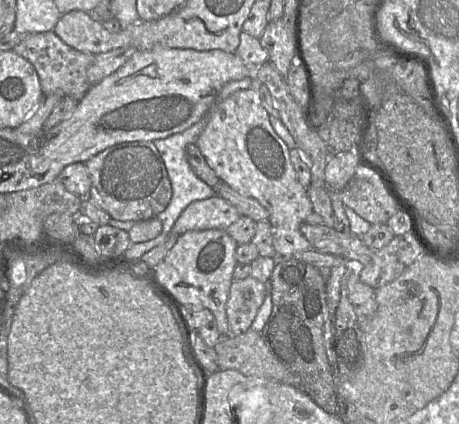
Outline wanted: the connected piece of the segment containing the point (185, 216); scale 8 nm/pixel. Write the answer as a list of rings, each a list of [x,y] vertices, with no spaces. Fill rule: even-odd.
[[[219,195],[191,202],[175,221],[170,234],[187,231],[225,230],[240,217],[237,209]]]

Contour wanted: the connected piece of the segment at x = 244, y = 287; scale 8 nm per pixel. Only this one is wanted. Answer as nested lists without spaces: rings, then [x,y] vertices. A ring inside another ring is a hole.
[[[250,275],[232,280],[226,302],[230,336],[239,336],[250,326],[266,296],[266,286]]]

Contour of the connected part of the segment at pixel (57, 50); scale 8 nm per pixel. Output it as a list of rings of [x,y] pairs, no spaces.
[[[53,31],[30,34],[12,50],[33,65],[38,74],[43,95],[58,93],[63,97],[81,100],[92,86],[87,78],[87,70],[95,55],[71,48]]]

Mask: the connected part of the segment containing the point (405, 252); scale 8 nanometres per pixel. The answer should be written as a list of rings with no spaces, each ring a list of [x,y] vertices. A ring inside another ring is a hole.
[[[410,232],[395,235],[389,244],[375,251],[372,261],[360,270],[359,279],[377,290],[399,277],[422,253]]]

